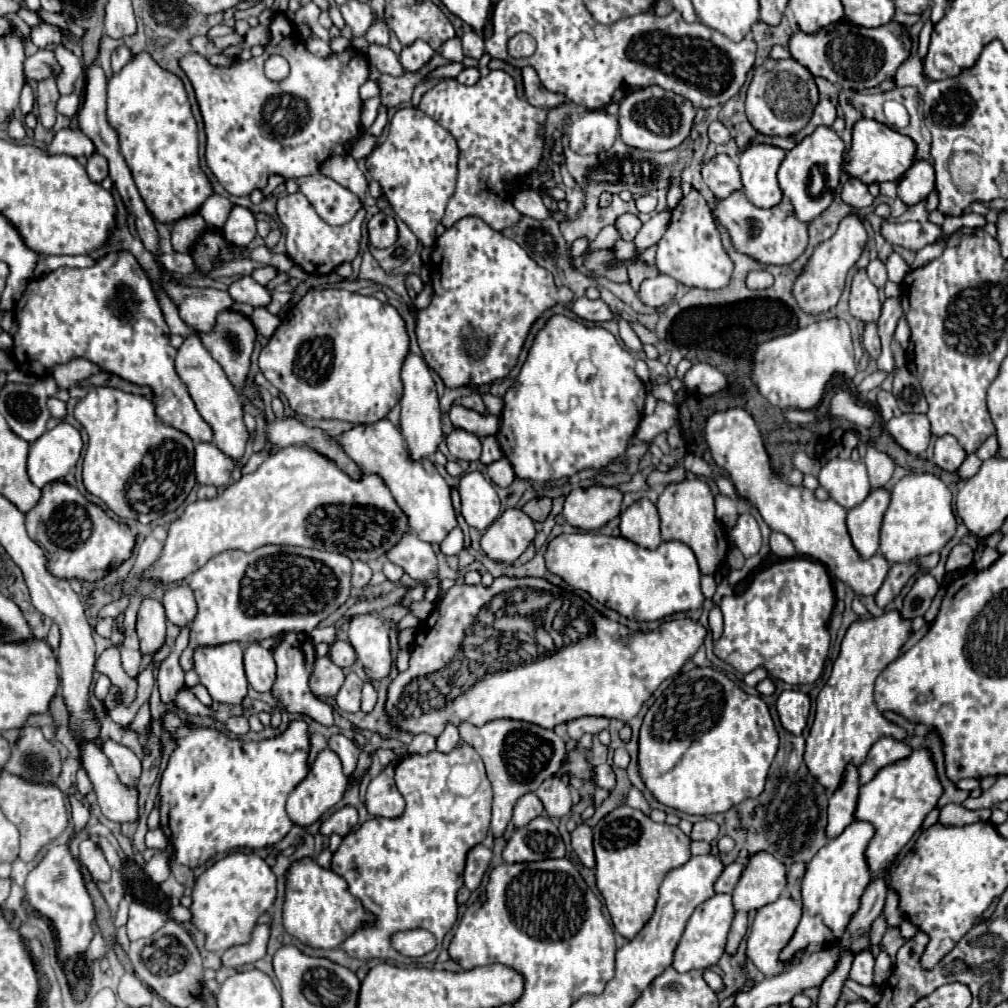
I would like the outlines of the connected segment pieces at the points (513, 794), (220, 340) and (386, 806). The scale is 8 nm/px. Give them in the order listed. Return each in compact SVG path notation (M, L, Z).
M493 720L481 728L461 724L459 734L465 744L475 748L485 764L487 778L493 786L491 830L495 836L501 836L511 820L511 812L519 796L535 792L543 780L555 776L561 770L567 754L565 742L553 730L545 730L521 720Z
M225 310L217 316L215 330L211 334L199 334L199 338L207 352L221 364L231 384L241 390L255 342L251 320L233 310Z
M385 766L383 772L369 782L365 806L373 816L385 816L385 818L395 818L403 812L405 800L395 786L393 766Z

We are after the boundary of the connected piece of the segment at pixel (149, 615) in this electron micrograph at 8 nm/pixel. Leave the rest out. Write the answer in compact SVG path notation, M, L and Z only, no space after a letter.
M143 598L137 612L135 630L143 654L153 654L165 642L165 612L159 600Z

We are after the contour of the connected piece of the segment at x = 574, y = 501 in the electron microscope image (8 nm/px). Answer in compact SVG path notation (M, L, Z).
M607 486L575 488L563 504L565 520L581 530L597 530L619 516L623 492Z

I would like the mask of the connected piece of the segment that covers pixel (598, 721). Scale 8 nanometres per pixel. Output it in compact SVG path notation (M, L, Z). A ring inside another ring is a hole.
M577 718L573 722L567 722L567 732L573 740L579 740L583 734L599 734L601 730L609 728L609 718Z

